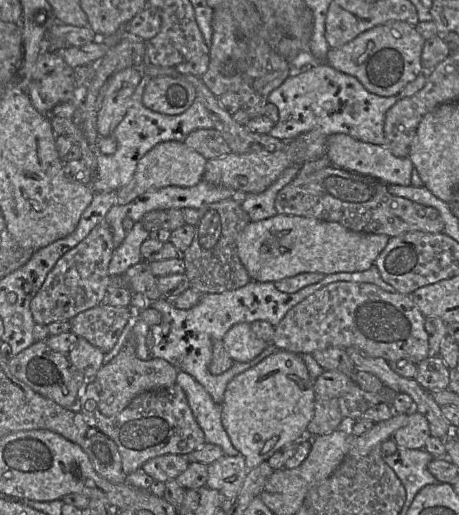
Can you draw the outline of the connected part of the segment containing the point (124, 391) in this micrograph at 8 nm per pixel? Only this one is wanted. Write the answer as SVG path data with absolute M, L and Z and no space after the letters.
M132 331L117 356L103 365L92 379L100 386L98 407L107 417L122 412L135 397L144 392L168 388L176 383L178 369L175 366L159 358L140 360L136 356L135 344L134 331Z

